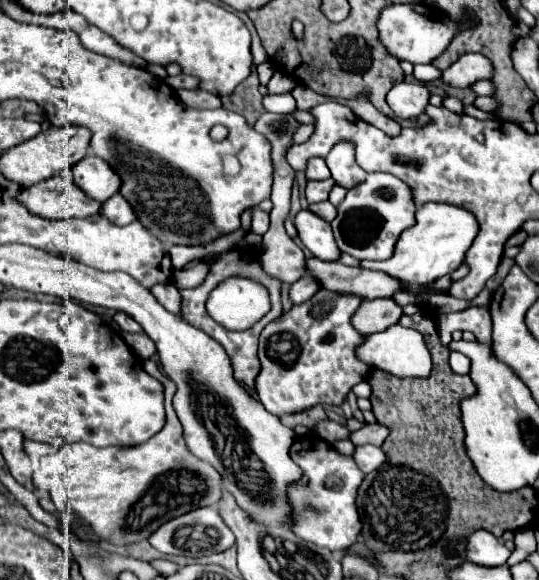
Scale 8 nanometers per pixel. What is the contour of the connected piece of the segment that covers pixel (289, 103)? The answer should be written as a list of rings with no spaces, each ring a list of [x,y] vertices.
[[[290,94],[264,96],[262,104],[264,104],[266,112],[274,112],[274,114],[288,114],[288,112],[296,110],[296,100]]]

